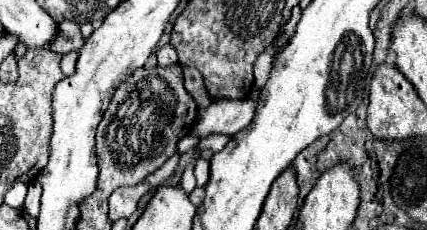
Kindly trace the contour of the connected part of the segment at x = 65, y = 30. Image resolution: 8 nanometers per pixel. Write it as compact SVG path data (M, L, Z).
M64 20L64 22L58 24L56 38L46 48L52 50L52 52L58 52L58 54L68 54L72 50L78 50L82 44L84 44L84 38L80 34L78 24Z

